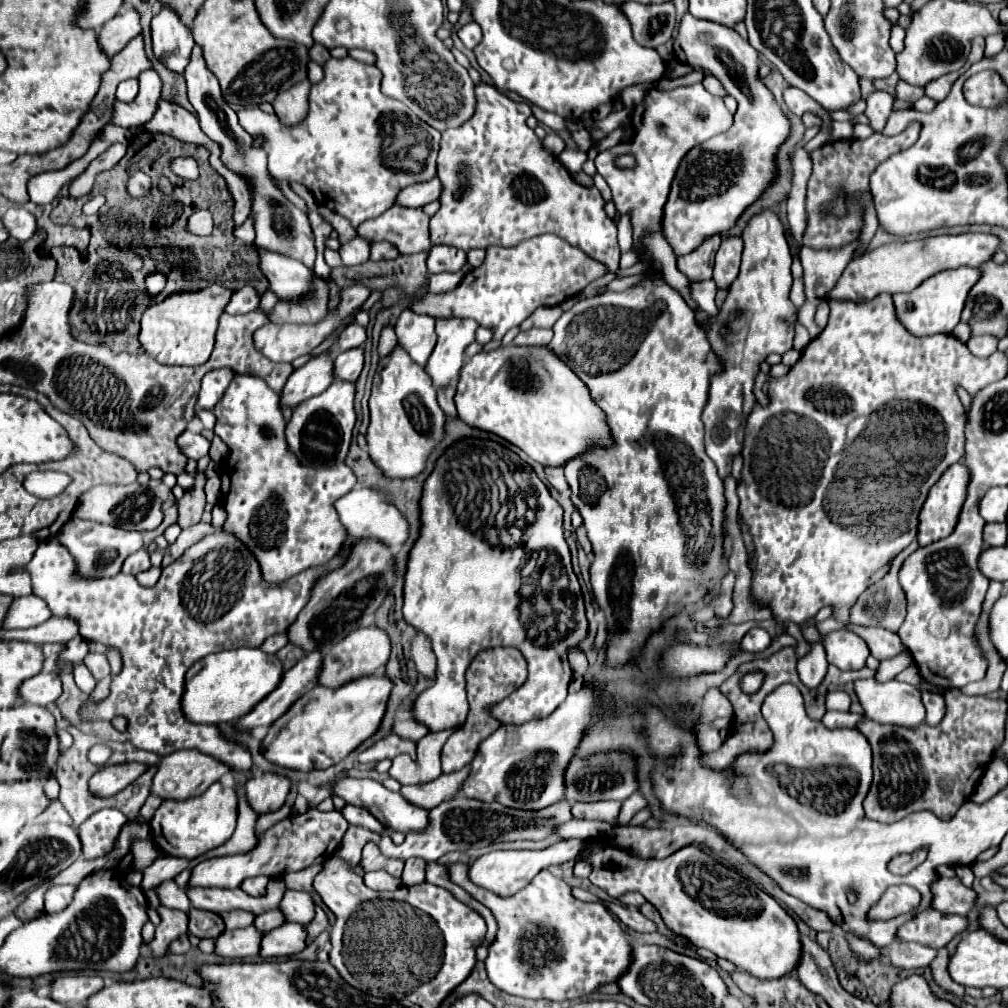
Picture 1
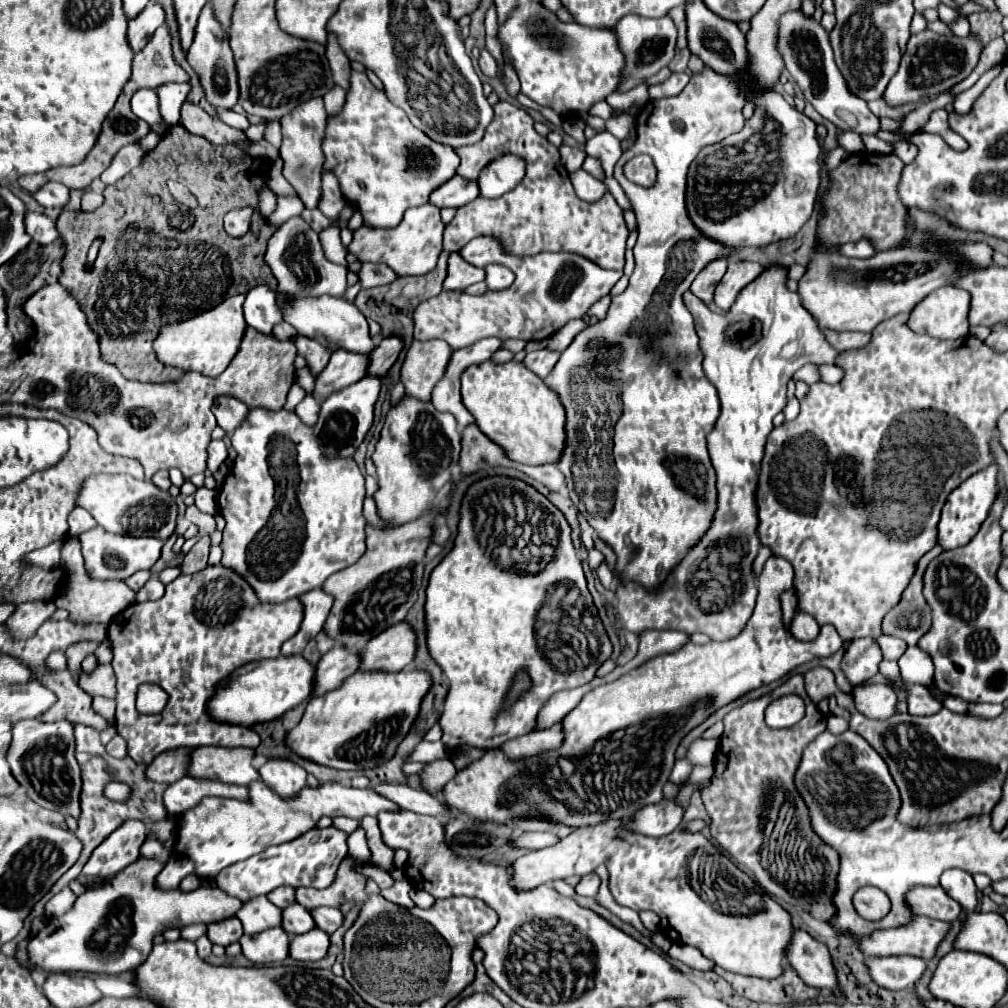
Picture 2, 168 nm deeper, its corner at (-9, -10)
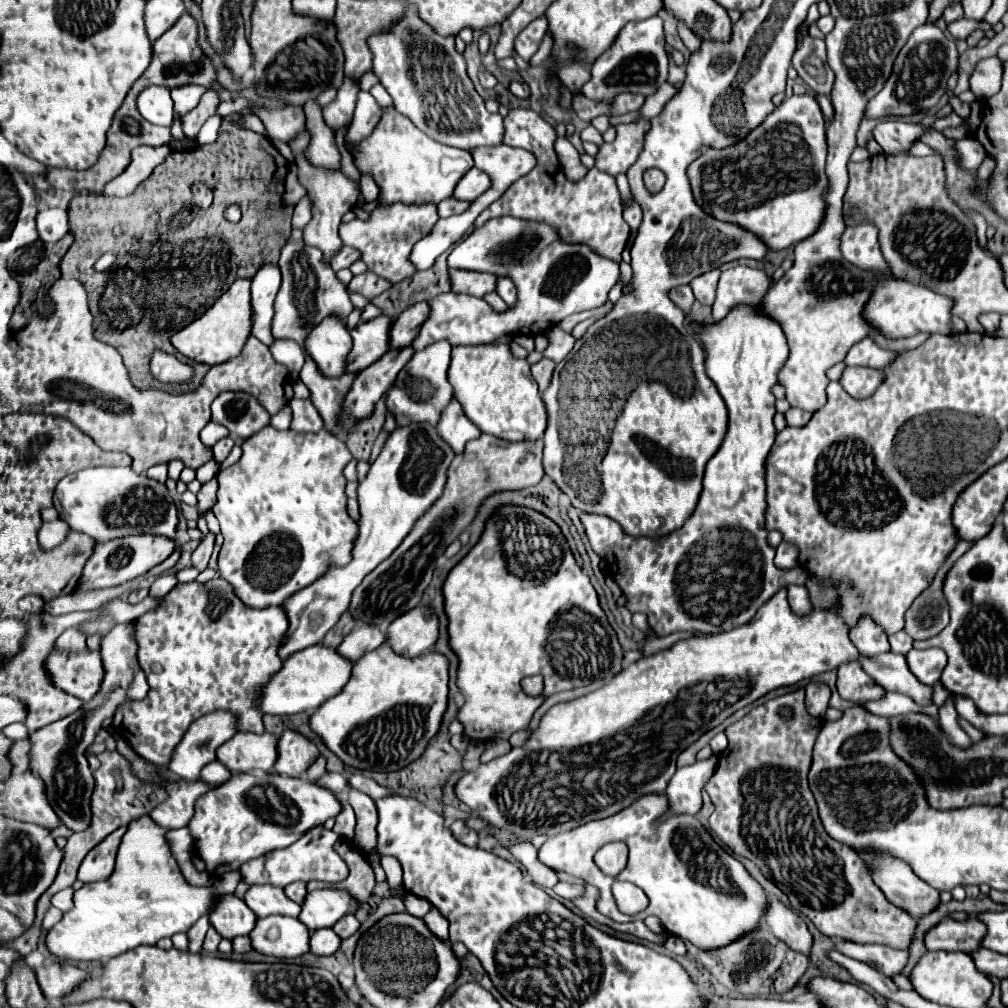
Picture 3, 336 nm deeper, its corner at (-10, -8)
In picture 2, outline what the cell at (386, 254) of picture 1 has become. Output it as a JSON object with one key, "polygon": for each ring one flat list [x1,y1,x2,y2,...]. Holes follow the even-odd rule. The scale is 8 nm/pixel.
{"polygon":[[362,264,360,272,358,272,358,280,360,280,360,288,374,288,374,286,386,286,390,282,394,282,396,272,392,268,388,268,386,264]]}

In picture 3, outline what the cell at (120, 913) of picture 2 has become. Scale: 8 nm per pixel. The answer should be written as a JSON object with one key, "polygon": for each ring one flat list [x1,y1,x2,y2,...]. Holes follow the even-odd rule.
{"polygon":[[149,816,129,824,117,852,117,866,107,880,89,882,75,892,75,906,63,914,45,938,47,950,63,960,109,962,111,958,165,936,187,932,217,904,213,888,187,884,165,840,165,832]]}

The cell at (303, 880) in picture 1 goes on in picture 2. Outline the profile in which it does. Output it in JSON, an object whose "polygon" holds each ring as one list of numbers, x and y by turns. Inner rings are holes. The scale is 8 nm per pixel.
{"polygon":[[344,858,344,862,340,864,340,870,338,870,338,876,330,888,326,888,326,890,298,888,296,900,310,910,318,908,318,906,336,906,338,908,346,902,364,900,366,882,368,882,368,878,354,868,352,858]]}

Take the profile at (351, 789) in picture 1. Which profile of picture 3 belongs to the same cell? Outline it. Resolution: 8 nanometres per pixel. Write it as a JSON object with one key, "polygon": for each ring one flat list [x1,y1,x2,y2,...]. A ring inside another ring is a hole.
{"polygon":[[245,772,233,774,223,786,197,798,189,830,195,852,205,862,205,870,211,876,223,876,231,870,239,870,247,860,291,846,309,832,309,828,337,818,341,810,343,804,339,796,319,784,273,772]]}

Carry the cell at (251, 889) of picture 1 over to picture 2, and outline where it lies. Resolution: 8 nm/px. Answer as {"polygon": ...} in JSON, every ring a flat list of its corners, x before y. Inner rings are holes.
{"polygon":[[282,886,282,888,272,890,272,892,268,894,268,898,270,898,270,902,274,902,278,908,286,908,286,906,290,906,290,904,296,902,294,894,296,894,294,888,290,888,290,886]]}

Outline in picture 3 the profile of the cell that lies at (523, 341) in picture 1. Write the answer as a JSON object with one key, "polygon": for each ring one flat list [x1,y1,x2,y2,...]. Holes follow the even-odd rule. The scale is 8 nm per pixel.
{"polygon":[[541,358,537,364,531,366,531,372,533,372,533,378,537,380,539,384,539,390,543,392,547,388,547,384,551,382,551,376,553,376,553,370,555,370,555,362,549,360,549,358]]}

